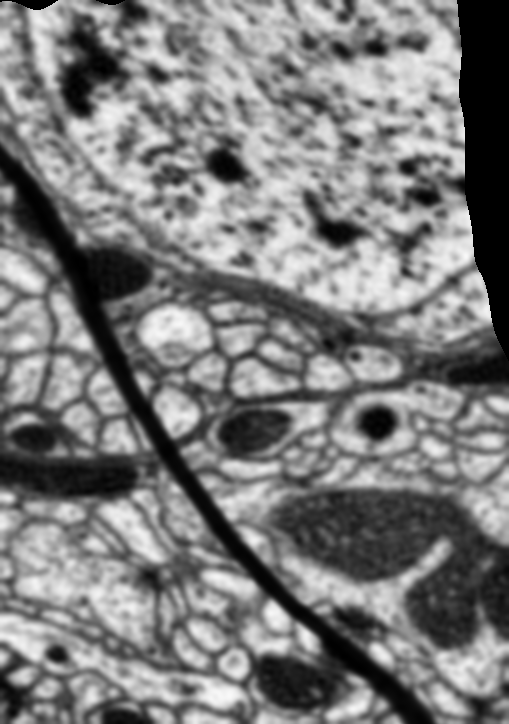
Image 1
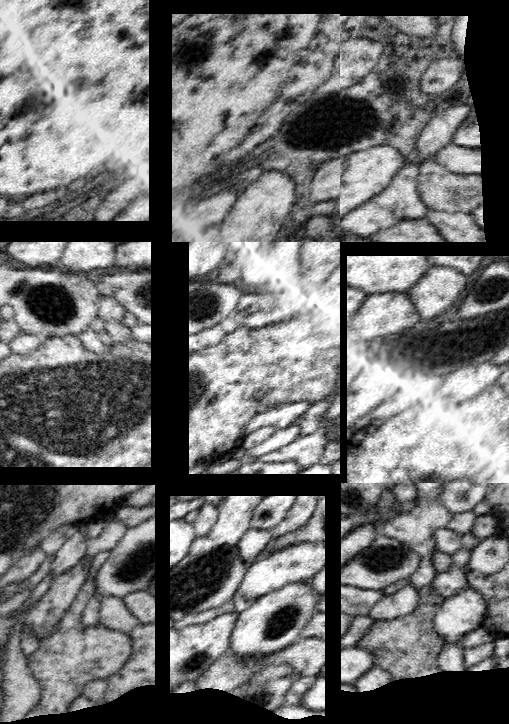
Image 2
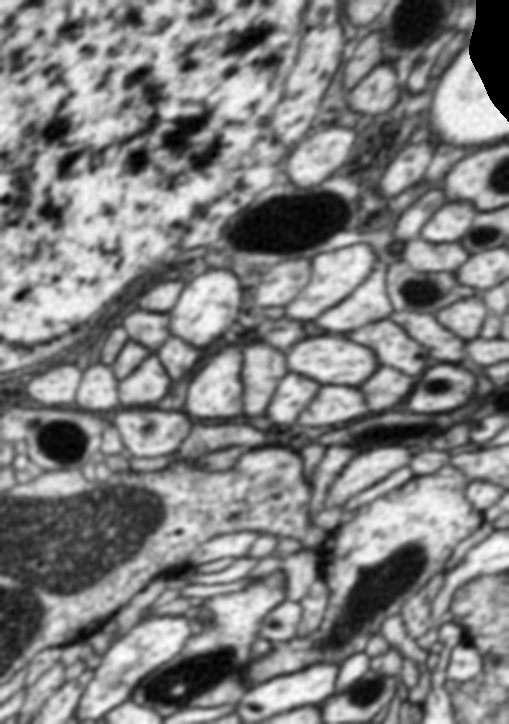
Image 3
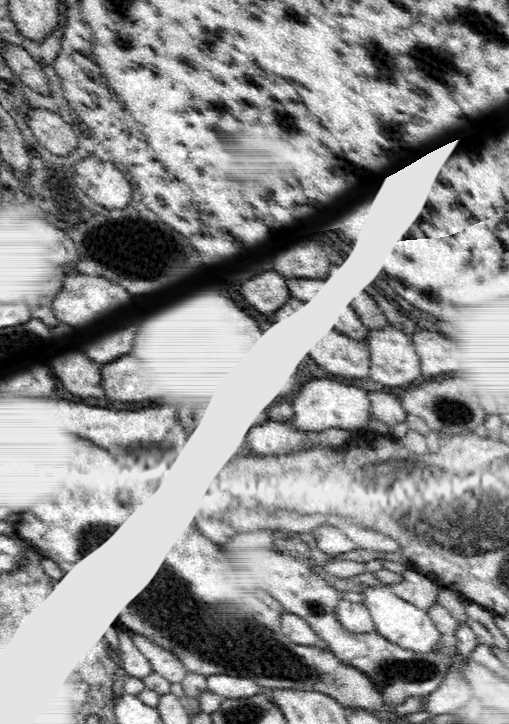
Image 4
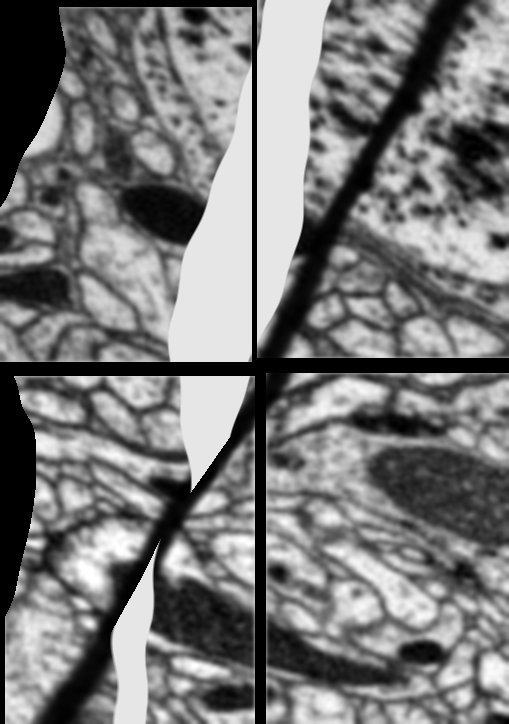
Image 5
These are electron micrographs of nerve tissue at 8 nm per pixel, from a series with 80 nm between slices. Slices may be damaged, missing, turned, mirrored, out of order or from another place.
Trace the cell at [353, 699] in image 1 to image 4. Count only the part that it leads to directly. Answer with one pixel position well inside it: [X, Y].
[453, 692]

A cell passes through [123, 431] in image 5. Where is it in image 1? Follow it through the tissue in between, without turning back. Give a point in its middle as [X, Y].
[81, 419]

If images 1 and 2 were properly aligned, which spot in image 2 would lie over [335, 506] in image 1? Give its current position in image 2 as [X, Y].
[105, 380]

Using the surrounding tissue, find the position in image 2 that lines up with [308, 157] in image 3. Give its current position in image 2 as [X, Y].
[343, 59]

